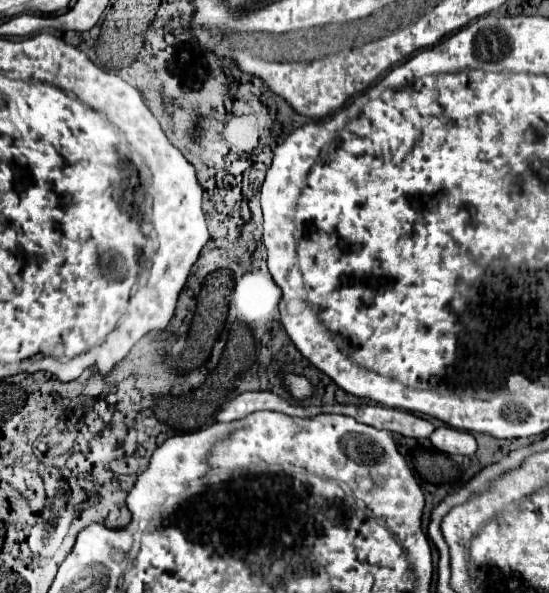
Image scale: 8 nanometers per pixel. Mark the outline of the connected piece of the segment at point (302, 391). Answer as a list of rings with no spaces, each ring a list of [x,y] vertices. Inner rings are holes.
[[[285,374],[283,376],[283,382],[287,384],[287,388],[291,390],[291,394],[297,398],[297,400],[305,400],[311,396],[311,384],[307,378],[303,376],[297,376],[297,374]]]

